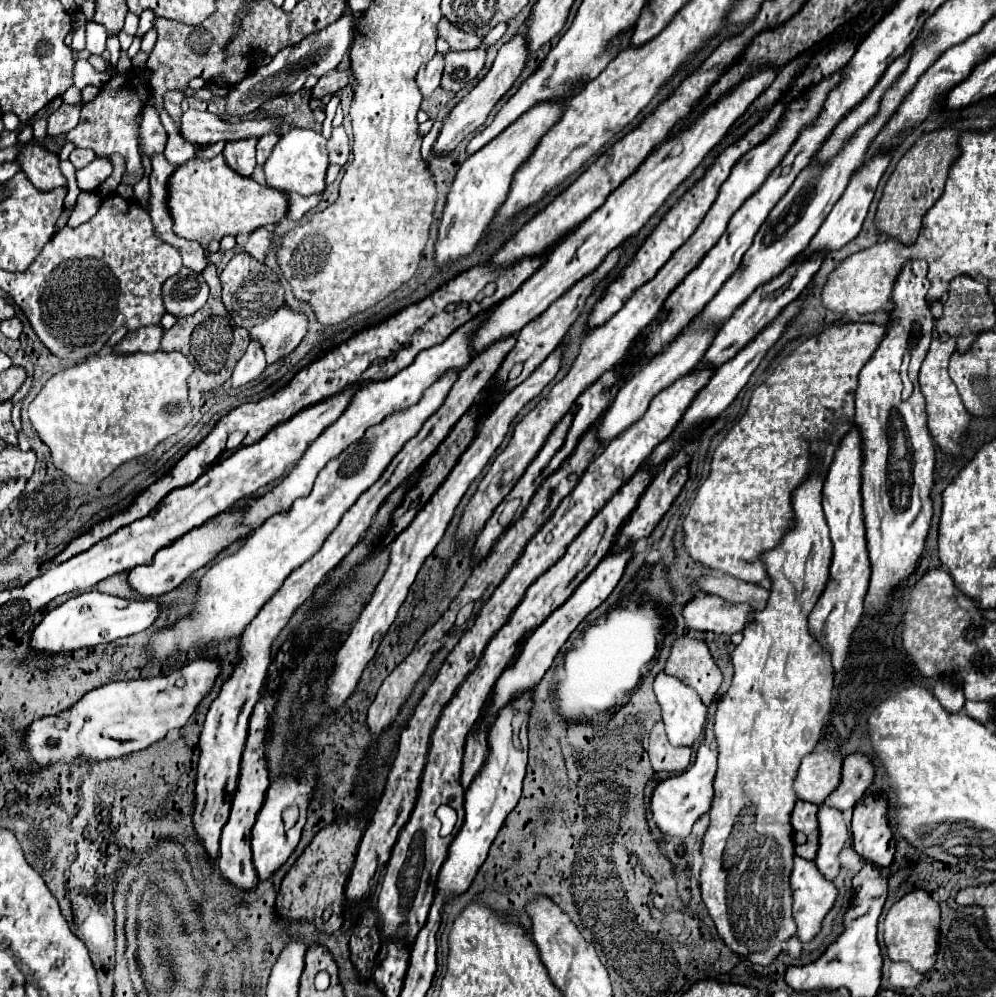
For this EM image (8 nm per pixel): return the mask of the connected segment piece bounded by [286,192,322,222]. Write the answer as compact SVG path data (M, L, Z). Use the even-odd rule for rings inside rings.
M286 192L286 196L290 198L290 210L288 210L286 218L288 218L288 220L294 220L294 222L302 220L302 216L304 216L312 206L316 206L316 204L320 202L320 198L322 198L322 196L302 198L300 194L290 194L290 192Z

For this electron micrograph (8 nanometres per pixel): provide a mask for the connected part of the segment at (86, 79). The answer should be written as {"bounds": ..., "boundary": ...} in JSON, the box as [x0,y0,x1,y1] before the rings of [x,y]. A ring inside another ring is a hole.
{"bounds":[74,59,110,90],"boundary":[[[84,59],[77,60],[74,67],[74,86],[82,90],[85,86],[91,85],[101,88],[110,79],[106,72],[98,72]]]}

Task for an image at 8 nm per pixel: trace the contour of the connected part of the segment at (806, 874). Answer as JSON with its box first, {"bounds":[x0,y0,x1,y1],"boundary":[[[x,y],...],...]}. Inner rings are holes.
{"bounds":[790,858,838,942],"boundary":[[[794,858],[794,870],[790,876],[794,898],[794,922],[798,926],[800,942],[810,942],[822,928],[824,916],[836,902],[838,888],[826,880],[814,862]]]}

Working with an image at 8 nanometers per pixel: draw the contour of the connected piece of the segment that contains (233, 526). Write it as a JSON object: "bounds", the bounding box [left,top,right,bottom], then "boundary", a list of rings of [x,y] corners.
{"bounds":[130,314,486,596],"boundary":[[[486,314],[476,316],[474,320],[466,322],[466,326],[458,328],[454,334],[450,334],[450,338],[446,338],[446,342],[432,346],[428,350],[422,350],[414,362],[410,366],[406,366],[404,370],[400,370],[398,374],[394,374],[388,380],[382,382],[370,382],[368,386],[362,386],[360,390],[356,390],[356,394],[352,396],[348,410],[342,412],[342,416],[332,422],[304,452],[304,456],[296,462],[294,470],[288,472],[288,476],[284,476],[270,492],[266,492],[264,496],[258,498],[250,498],[248,502],[244,502],[242,508],[236,510],[228,510],[208,522],[204,522],[202,526],[186,532],[182,538],[178,538],[172,546],[166,546],[162,550],[158,550],[152,558],[150,564],[140,564],[134,570],[130,570],[130,586],[142,594],[142,596],[162,596],[170,590],[174,590],[176,586],[180,586],[192,572],[196,572],[198,568],[210,564],[224,548],[228,548],[230,544],[248,538],[258,526],[262,526],[262,522],[278,512],[286,512],[290,510],[292,502],[296,498],[302,498],[306,494],[310,494],[312,484],[318,476],[318,472],[334,458],[338,458],[338,454],[342,454],[342,450],[346,450],[350,444],[358,442],[362,438],[362,434],[366,432],[366,428],[382,422],[384,418],[388,418],[390,414],[410,408],[414,406],[426,388],[430,388],[446,370],[450,368],[464,368],[470,362],[470,336],[474,330],[474,326],[478,326],[482,320],[486,318]]]}

